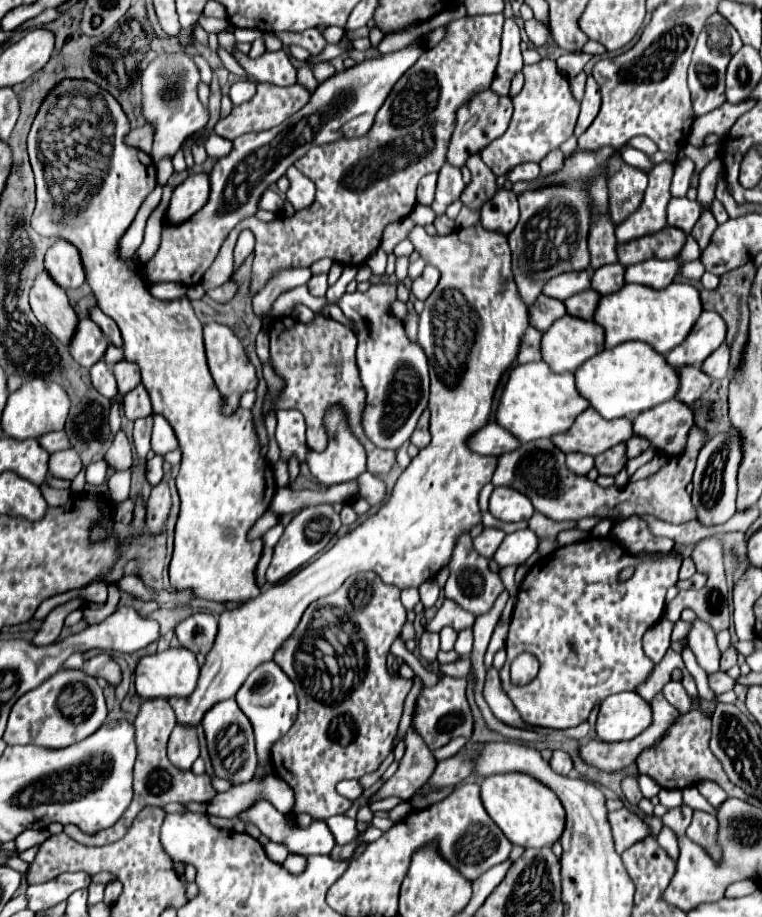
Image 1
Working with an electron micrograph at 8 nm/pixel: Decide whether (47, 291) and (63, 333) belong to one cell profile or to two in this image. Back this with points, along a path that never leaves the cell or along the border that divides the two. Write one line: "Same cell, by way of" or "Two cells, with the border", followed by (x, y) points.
Same cell, by way of (50, 312)

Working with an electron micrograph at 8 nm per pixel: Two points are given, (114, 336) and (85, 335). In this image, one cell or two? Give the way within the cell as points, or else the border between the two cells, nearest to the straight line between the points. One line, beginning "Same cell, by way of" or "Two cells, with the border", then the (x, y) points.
Two cells, with the border (86, 314), (97, 323), (110, 343)

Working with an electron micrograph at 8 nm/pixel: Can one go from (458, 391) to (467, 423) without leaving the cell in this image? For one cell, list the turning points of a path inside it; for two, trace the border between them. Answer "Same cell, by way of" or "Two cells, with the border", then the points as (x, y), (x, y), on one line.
Same cell, by way of (459, 411)

